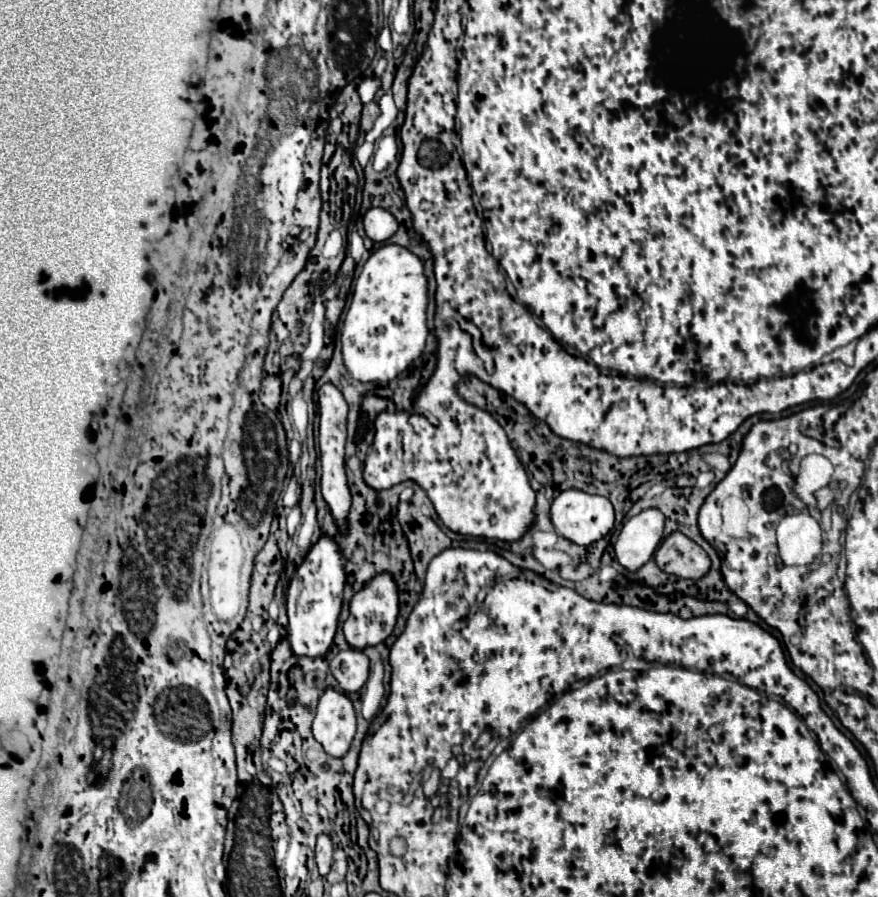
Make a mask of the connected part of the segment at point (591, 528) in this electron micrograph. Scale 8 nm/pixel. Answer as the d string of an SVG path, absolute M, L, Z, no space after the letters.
M567 490L567 492L561 492L553 502L555 532L561 534L567 540L579 544L579 546L589 546L589 544L601 540L603 536L607 536L609 530L613 528L613 522L615 522L613 506L603 496L587 494L587 492L581 492L581 490Z

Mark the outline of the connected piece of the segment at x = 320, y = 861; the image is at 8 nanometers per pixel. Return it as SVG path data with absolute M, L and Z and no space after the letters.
M319 836L317 838L317 848L315 848L315 860L319 866L319 874L327 876L331 862L333 862L333 842L329 836Z

